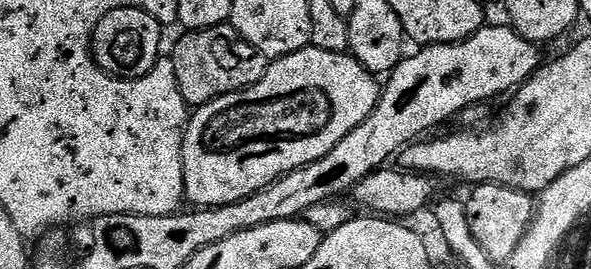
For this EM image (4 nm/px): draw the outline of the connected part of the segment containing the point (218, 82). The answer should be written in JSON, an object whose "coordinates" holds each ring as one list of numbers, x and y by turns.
{"coordinates":[[229,24,207,30,191,30,181,36,183,38,174,50,174,78,187,107,197,108,225,94,248,88,264,76,268,59,252,48,252,44,241,38]]}

